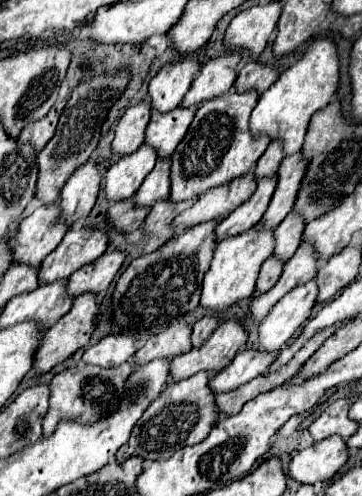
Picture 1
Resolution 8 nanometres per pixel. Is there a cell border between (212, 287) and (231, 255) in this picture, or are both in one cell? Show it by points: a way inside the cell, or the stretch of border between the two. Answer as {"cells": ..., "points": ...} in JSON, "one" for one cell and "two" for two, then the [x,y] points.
{"cells":"one","points":[[211,286]]}

